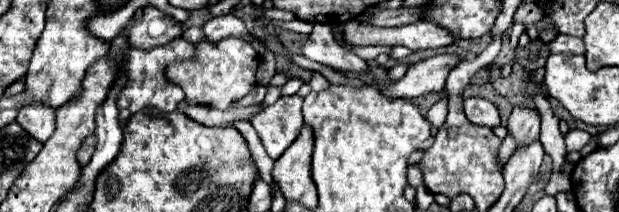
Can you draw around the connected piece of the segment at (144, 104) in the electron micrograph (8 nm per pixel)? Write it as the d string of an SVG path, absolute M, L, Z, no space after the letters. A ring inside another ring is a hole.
M184 38L172 40L170 44L152 48L150 51L144 51L132 48L129 51L127 62L128 83L117 97L117 106L119 109L128 109L130 112L138 112L142 108L156 108L160 112L172 112L176 106L186 98L184 90L176 84L172 84L166 78L166 68L172 62L184 62L184 60L194 60L196 48L194 44L186 42Z

